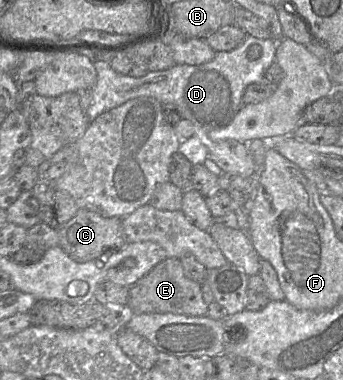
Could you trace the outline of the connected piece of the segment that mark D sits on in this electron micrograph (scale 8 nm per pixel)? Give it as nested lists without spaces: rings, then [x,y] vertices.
[[[246,36],[237,48],[216,52],[209,62],[199,65],[175,64],[165,70],[148,71],[142,77],[122,75],[114,71],[110,63],[95,60],[93,66],[97,80],[91,88],[92,100],[86,110],[86,116],[90,122],[101,113],[130,99],[142,96],[155,98],[163,105],[172,105],[181,118],[189,120],[197,127],[197,134],[180,140],[177,152],[183,154],[192,165],[203,164],[208,158],[208,147],[205,144],[207,134],[231,122],[243,106],[242,96],[246,87],[260,83],[264,72],[275,62],[276,45],[277,42],[271,38]]]

